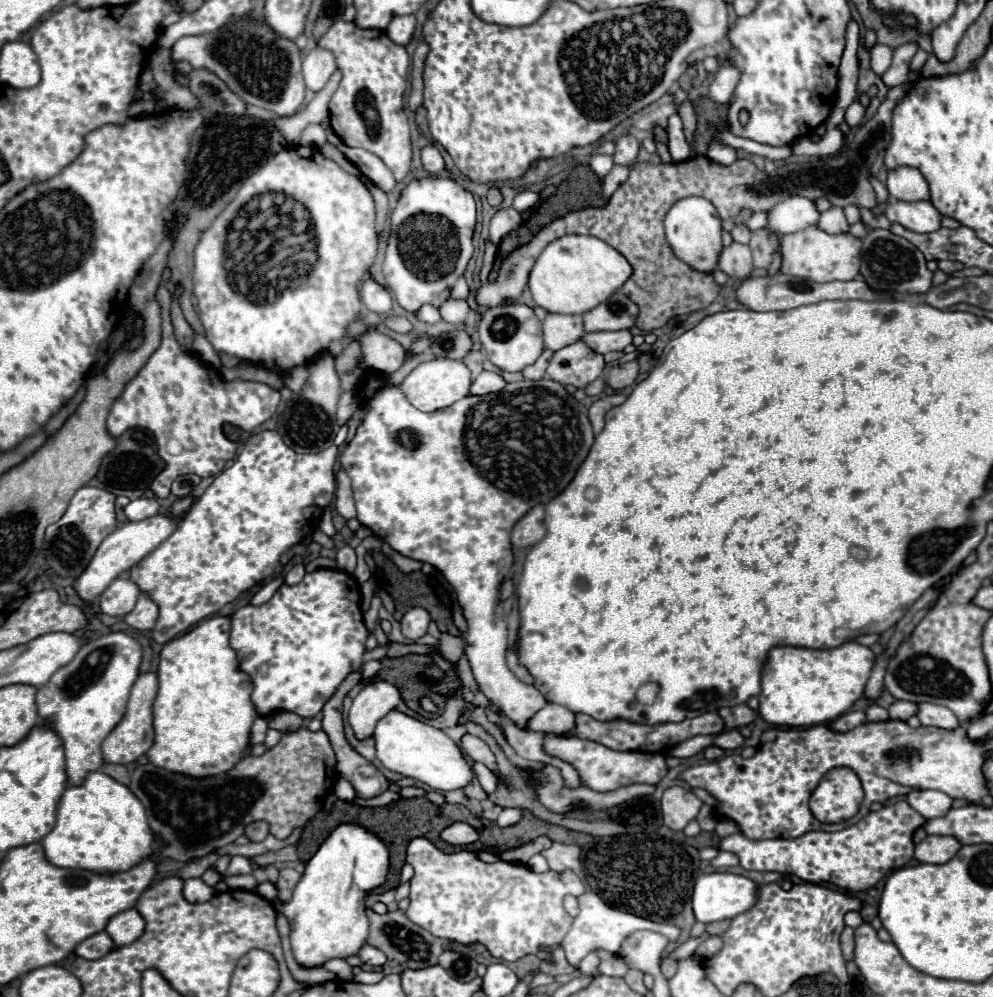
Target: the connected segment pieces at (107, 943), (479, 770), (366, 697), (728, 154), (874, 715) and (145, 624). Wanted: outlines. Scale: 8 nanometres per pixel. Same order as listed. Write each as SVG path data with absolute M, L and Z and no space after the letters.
M98 932L98 934L86 938L82 944L78 944L78 948L74 952L76 952L76 956L80 956L84 960L98 960L98 958L106 956L112 948L114 948L112 938L106 932Z
M476 762L474 764L474 774L476 774L476 778L478 778L478 782L480 782L480 786L482 786L482 790L486 794L492 794L496 790L498 780L496 780L496 776L488 768L484 768L484 764L478 764Z
M380 680L362 688L348 712L348 722L354 730L354 736L358 740L372 738L378 720L382 720L398 704L400 704L400 692L390 682Z
M710 140L708 142L708 158L718 164L732 164L736 160L736 150L718 140Z
M872 704L872 706L866 710L866 718L868 718L870 722L884 722L884 720L888 720L888 710L884 710L884 708L878 706L878 704Z
M142 592L142 596L138 598L134 610L128 612L124 616L124 620L136 630L152 630L156 620L158 620L158 606L146 592Z

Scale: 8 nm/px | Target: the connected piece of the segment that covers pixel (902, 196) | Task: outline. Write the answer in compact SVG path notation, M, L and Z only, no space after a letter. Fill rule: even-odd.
M898 166L890 170L886 186L890 196L896 200L906 200L906 202L930 200L926 178L918 168L912 168L912 166Z

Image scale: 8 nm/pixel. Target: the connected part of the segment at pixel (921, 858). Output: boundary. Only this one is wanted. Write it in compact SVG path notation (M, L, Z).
M926 836L914 848L914 858L922 864L944 864L960 850L960 842L952 836Z

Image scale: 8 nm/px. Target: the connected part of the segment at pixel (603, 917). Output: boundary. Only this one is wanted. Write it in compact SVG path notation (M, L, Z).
M588 892L588 894L582 894L578 898L578 904L580 904L580 912L578 916L574 918L574 924L570 928L570 932L564 936L562 940L562 948L566 952L566 958L568 962L576 968L580 964L580 960L584 956L588 956L590 952L596 952L596 950L608 950L612 954L616 954L624 942L626 936L630 936L632 932L636 930L652 930L652 932L660 932L664 936L668 936L672 942L678 940L680 936L680 928L674 926L674 924L658 924L658 922L652 922L652 920L646 920L646 918L640 918L640 916L634 916L634 914L628 914L628 912L622 912L622 910L616 910L616 908L610 908L608 904L604 904L594 892Z

